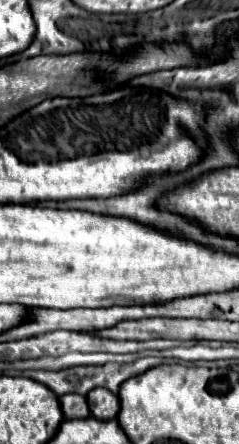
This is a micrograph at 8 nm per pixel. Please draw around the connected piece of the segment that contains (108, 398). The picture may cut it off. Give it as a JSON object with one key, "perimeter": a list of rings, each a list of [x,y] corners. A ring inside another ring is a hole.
{"perimeter":[[[94,389],[88,393],[88,405],[96,419],[116,419],[120,411],[120,401],[108,389]]]}

